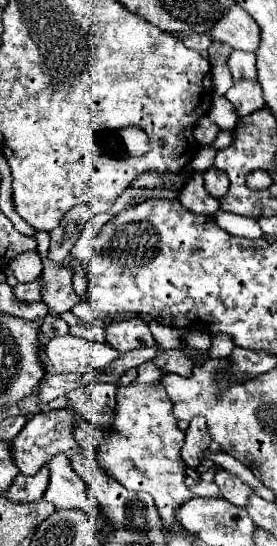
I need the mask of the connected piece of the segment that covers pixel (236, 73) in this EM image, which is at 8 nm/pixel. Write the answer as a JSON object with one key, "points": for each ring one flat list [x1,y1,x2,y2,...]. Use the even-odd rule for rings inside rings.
{"points":[[232,50,230,58,228,58,228,68,232,72,232,80,240,82,240,80,258,80,258,70,256,70,256,54,252,52,240,52,240,50]]}

